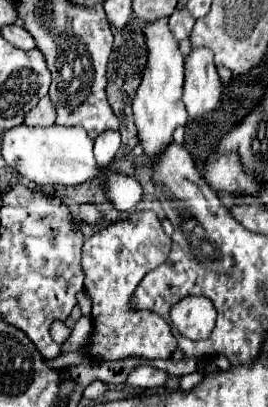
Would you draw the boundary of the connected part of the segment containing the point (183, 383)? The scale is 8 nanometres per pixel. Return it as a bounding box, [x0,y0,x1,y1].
[179,373,203,391]

